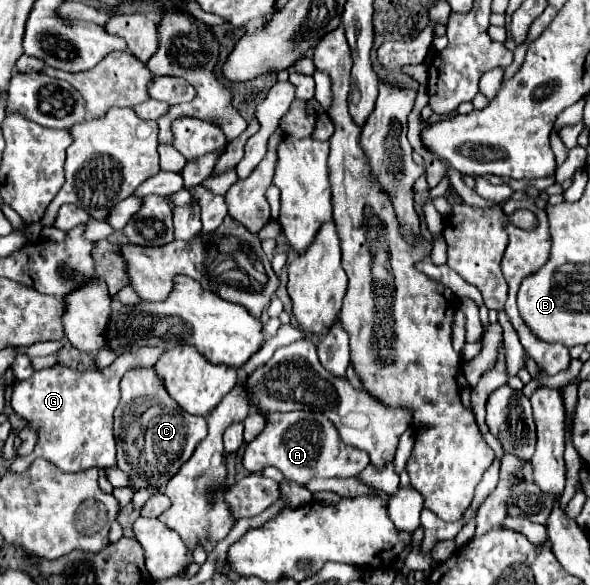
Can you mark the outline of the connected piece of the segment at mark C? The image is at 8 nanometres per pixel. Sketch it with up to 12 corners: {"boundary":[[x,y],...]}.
{"boundary":[[152,368],[130,370],[114,412],[118,468],[162,488],[206,436]]}

